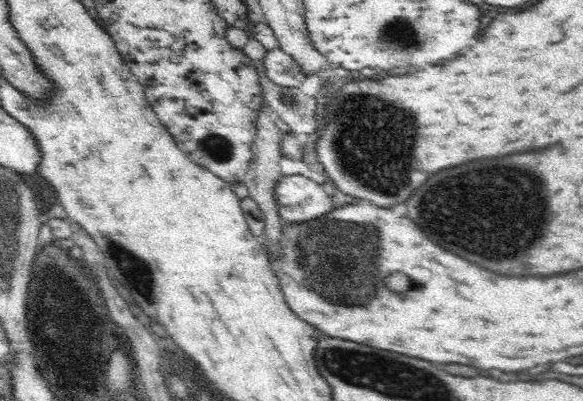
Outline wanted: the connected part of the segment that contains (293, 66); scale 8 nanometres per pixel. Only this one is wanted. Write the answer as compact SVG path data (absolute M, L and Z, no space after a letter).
M281 48L266 51L264 66L267 77L281 87L300 87L306 78L299 63Z

